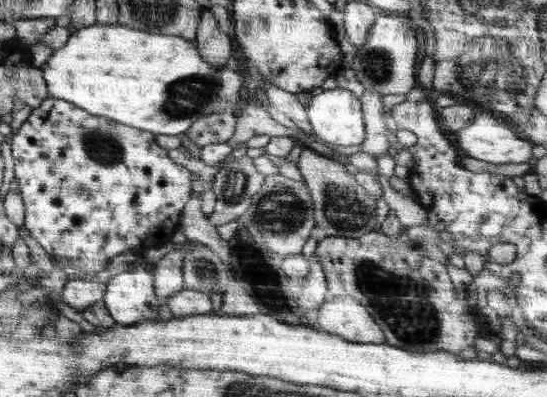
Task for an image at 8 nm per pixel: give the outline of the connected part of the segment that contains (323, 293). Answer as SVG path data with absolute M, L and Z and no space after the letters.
M317 256L309 259L309 273L307 273L307 287L303 289L303 295L299 296L298 304L304 309L318 309L329 297L325 273L321 269L321 263Z

